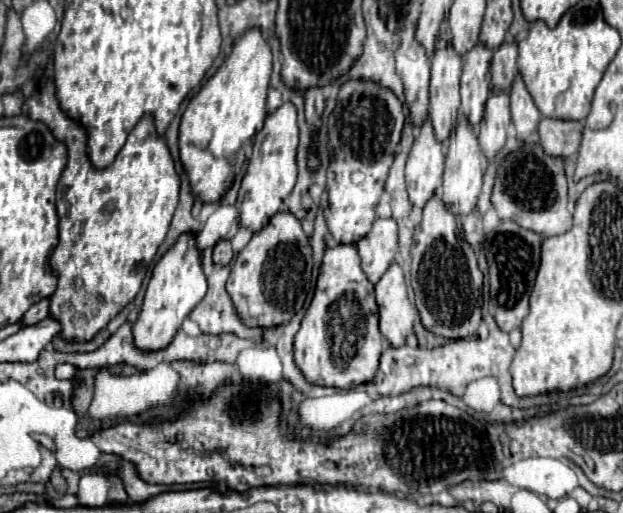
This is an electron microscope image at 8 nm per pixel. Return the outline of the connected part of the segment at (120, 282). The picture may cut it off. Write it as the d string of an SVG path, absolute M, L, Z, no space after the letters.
M42 78L38 90L24 102L24 112L36 122L44 122L54 132L56 140L64 142L68 148L68 164L56 188L60 242L50 256L50 270L58 278L56 292L50 296L50 318L60 322L60 336L64 340L88 342L94 338L94 334L106 328L106 324L140 292L146 270L154 260L158 246L164 242L172 214L178 206L180 180L174 170L170 150L164 138L156 134L150 116L144 116L130 132L124 148L118 152L118 164L96 170L92 168L86 154L86 130L60 110L52 80Z

